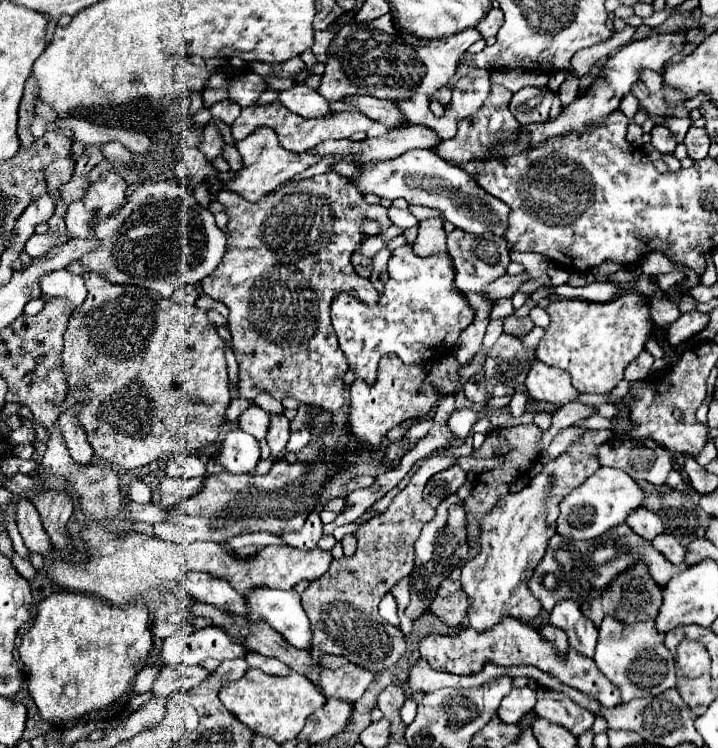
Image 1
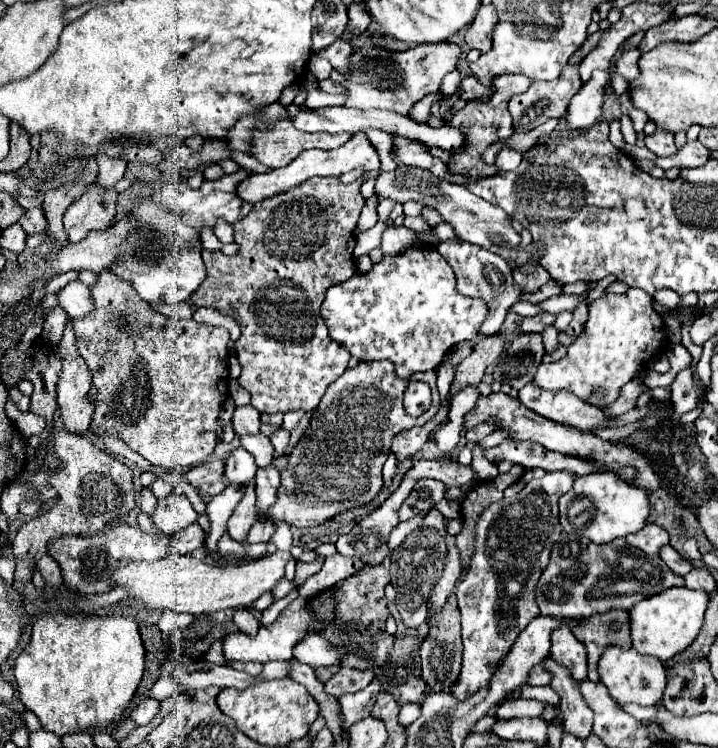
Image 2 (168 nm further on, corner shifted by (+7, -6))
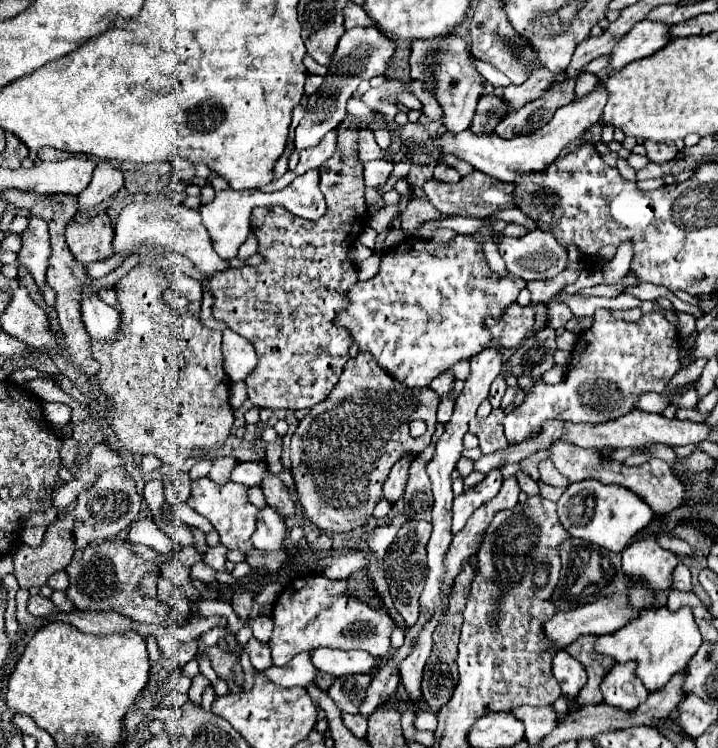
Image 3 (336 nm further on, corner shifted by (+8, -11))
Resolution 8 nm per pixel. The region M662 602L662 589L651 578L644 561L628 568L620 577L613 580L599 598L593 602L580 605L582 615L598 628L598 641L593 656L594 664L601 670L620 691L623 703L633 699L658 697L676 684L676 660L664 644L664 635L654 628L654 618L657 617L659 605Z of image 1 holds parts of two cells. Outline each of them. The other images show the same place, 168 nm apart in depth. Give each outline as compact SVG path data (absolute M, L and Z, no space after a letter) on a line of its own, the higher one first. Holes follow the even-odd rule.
M644 561L628 568L620 577L613 580L599 598L593 602L580 605L582 615L595 625L601 627L602 620L606 618L618 620L618 623L635 624L657 617L659 605L662 602L662 589L651 578Z
M606 618L598 628L594 664L620 691L623 703L633 699L658 697L676 684L676 660L664 644L664 635L654 628L654 619L635 624Z

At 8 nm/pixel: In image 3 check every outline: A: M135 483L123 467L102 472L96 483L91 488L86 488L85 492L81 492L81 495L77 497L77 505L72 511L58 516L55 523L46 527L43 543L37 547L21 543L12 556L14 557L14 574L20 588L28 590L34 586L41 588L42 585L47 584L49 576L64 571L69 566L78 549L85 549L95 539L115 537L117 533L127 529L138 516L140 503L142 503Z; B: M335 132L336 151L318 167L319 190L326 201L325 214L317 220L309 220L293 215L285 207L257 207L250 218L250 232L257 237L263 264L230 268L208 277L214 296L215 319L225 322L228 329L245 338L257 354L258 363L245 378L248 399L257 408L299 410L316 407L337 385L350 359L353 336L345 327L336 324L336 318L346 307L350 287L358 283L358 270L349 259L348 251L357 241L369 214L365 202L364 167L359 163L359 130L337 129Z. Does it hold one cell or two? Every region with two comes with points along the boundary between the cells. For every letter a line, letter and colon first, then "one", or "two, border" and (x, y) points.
A: one
B: one

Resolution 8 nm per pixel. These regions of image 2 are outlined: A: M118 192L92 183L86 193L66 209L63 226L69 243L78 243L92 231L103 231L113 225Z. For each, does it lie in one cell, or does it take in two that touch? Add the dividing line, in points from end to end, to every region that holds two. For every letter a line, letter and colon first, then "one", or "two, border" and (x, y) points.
A: one

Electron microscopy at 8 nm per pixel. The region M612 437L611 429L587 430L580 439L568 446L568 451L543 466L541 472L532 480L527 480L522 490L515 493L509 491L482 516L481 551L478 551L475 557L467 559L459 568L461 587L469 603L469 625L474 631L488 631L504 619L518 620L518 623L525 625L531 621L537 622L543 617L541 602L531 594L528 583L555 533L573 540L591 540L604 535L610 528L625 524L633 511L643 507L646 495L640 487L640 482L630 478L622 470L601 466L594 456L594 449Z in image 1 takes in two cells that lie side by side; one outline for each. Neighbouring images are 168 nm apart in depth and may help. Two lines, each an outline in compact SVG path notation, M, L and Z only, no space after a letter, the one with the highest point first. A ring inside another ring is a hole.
M611 429L587 430L580 439L568 446L568 451L543 466L532 480L527 480L522 490L515 493L509 491L482 516L481 551L459 568L461 587L469 603L469 625L474 631L488 631L504 619L518 620L518 623L525 625L543 617L541 602L529 591L529 579L557 531L559 503L589 476L597 473L601 464L594 456L594 449L612 437Z
M601 466L597 473L589 476L588 480L565 495L559 503L556 533L573 540L591 540L602 536L610 528L625 524L633 511L643 507L645 496L640 482L630 478L627 473L617 468Z

